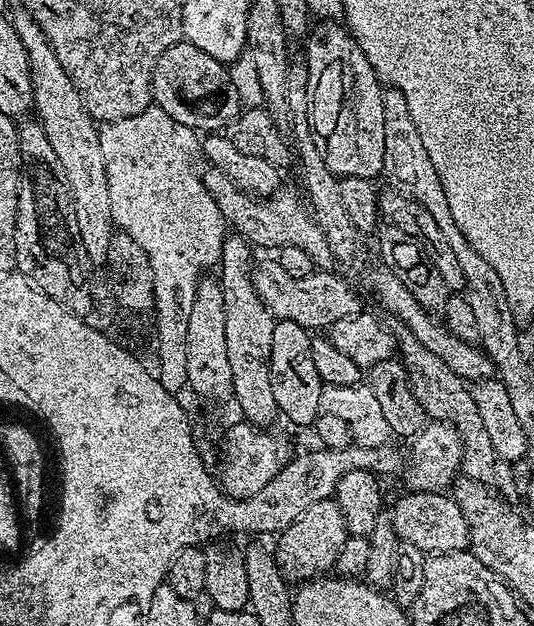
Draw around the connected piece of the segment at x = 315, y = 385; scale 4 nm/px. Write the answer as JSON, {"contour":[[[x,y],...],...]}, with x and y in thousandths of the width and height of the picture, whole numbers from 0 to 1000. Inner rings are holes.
{"contour":[[[517,511],[513,553],[506,553],[506,612],[524,665],[547,677],[590,679],[601,660],[599,644],[609,613],[596,604],[596,589],[588,585],[584,546],[579,526],[558,521],[558,514]]]}

